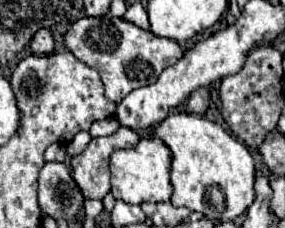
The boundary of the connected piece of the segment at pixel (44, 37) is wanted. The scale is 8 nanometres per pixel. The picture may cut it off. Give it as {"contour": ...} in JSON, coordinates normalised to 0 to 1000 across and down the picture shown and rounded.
{"contour":[[[158,123],[130,132],[130,149],[109,175],[109,219],[123,237],[179,237],[186,228],[186,158],[179,158],[179,140],[158,132]]]}

